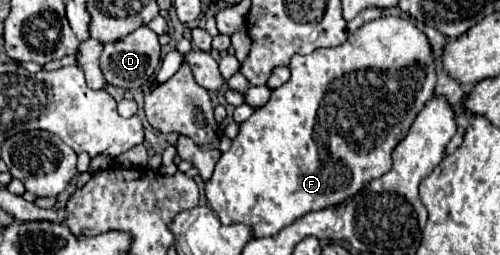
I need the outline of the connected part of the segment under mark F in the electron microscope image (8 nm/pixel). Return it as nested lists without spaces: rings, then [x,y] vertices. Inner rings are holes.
[[[381,16],[379,20],[371,20],[371,22],[363,24],[341,46],[315,48],[307,56],[295,54],[291,58],[289,68],[291,68],[291,78],[283,86],[275,88],[273,94],[271,94],[271,100],[265,106],[257,108],[241,124],[241,130],[239,130],[237,138],[233,140],[231,148],[225,154],[221,154],[221,158],[219,158],[215,170],[213,170],[213,176],[205,182],[207,202],[213,208],[213,212],[217,214],[217,218],[223,224],[227,224],[227,220],[229,220],[233,224],[241,222],[241,224],[251,226],[255,238],[275,236],[285,226],[293,224],[297,218],[301,218],[307,212],[313,212],[313,210],[319,210],[319,208],[331,208],[331,204],[341,204],[343,200],[349,200],[351,196],[355,196],[355,192],[363,190],[365,184],[369,184],[371,180],[375,180],[375,178],[383,176],[385,172],[389,172],[391,170],[393,148],[399,144],[399,140],[403,140],[403,136],[407,136],[407,132],[409,132],[415,116],[423,108],[425,100],[429,100],[433,96],[433,88],[435,88],[435,82],[437,82],[435,64],[433,64],[433,58],[431,58],[431,46],[427,42],[425,34],[411,20],[405,20],[405,18],[399,18],[399,16]]]

